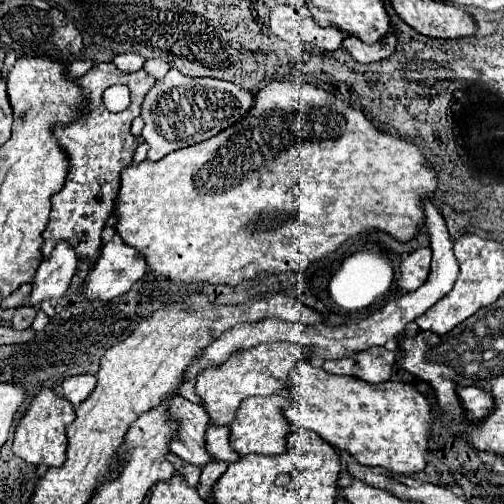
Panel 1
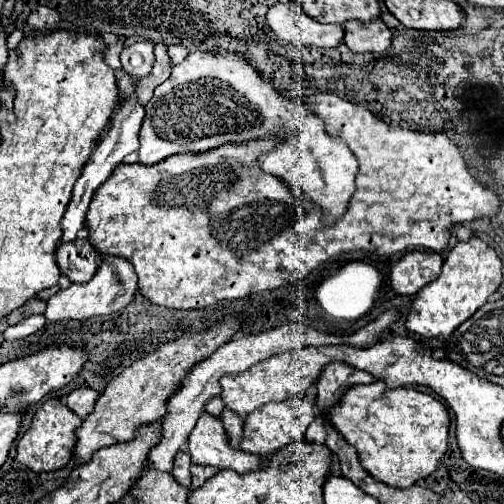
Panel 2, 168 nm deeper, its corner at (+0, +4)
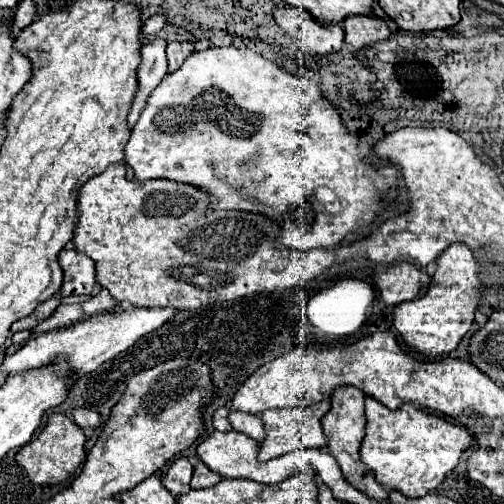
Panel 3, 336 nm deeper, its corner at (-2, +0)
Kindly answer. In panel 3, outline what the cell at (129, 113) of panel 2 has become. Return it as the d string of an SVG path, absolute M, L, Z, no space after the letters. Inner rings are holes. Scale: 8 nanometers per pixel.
M154 39L146 45L140 47L140 65L138 65L138 91L134 95L130 113L128 113L128 127L132 129L142 113L142 109L146 107L146 99L150 97L150 93L160 85L162 77L166 75L166 41L162 39Z

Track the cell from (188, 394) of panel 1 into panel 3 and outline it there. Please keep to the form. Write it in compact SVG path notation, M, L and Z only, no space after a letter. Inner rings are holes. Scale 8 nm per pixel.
M220 407L220 409L214 411L212 423L214 423L214 427L216 427L218 431L230 431L230 429L232 429L232 425L228 423L228 413L230 413L228 407Z

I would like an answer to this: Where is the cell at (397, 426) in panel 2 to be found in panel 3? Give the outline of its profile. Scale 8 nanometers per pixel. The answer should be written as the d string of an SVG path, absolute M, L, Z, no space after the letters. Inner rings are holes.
M366 397L366 435L360 445L360 457L372 469L376 481L382 487L388 487L388 491L402 491L402 495L406 497L426 495L428 491L436 489L444 481L446 473L458 465L462 451L470 443L472 437L464 427L454 425L420 407L414 407L412 403L404 403L398 409L388 409L382 403L378 403L374 397Z

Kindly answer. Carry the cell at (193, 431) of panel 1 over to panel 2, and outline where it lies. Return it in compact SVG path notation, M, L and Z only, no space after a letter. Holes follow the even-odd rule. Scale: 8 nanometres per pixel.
M202 413L198 419L188 441L188 451L196 465L214 465L236 473L250 473L268 467L268 457L248 455L242 449L230 447L222 421L208 413Z

